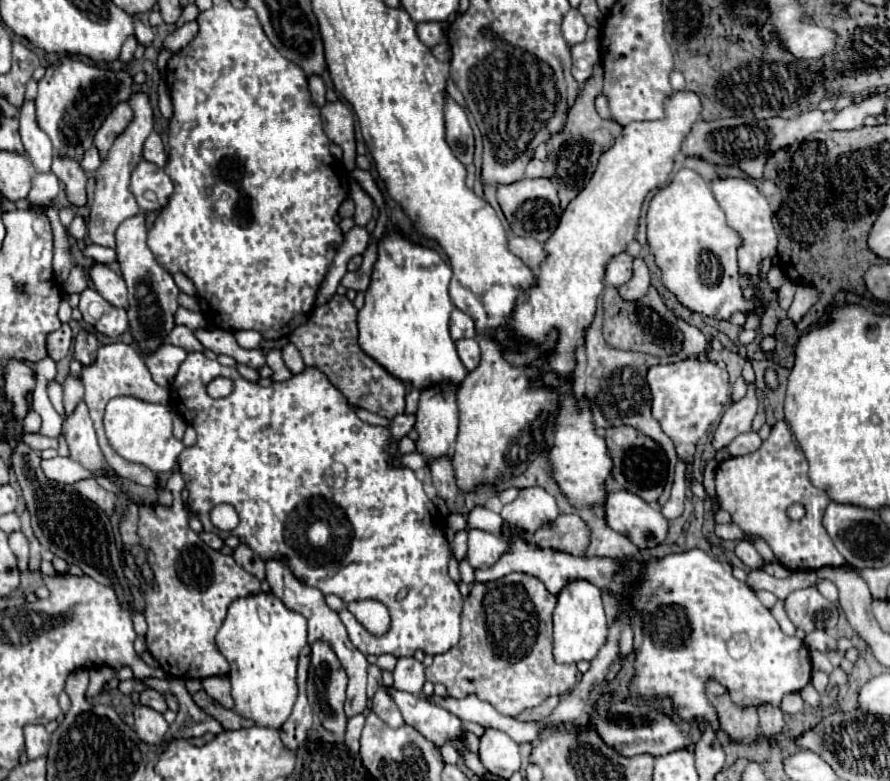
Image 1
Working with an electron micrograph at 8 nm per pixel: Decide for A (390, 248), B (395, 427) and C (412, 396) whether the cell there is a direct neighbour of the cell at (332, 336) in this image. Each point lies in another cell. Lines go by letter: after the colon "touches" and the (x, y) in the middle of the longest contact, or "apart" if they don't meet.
A: touches (370, 356)
B: touches (396, 414)
C: touches (404, 397)

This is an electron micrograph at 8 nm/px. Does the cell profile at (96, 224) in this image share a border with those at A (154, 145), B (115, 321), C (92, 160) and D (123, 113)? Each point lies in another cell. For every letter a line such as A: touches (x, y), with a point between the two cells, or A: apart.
A: touches (144, 142)
B: apart
C: touches (96, 168)
D: touches (123, 129)

